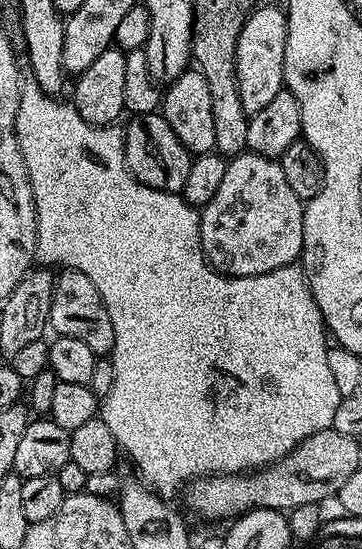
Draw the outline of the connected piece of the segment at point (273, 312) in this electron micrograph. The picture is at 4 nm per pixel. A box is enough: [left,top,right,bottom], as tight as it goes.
[36,126,340,480]

